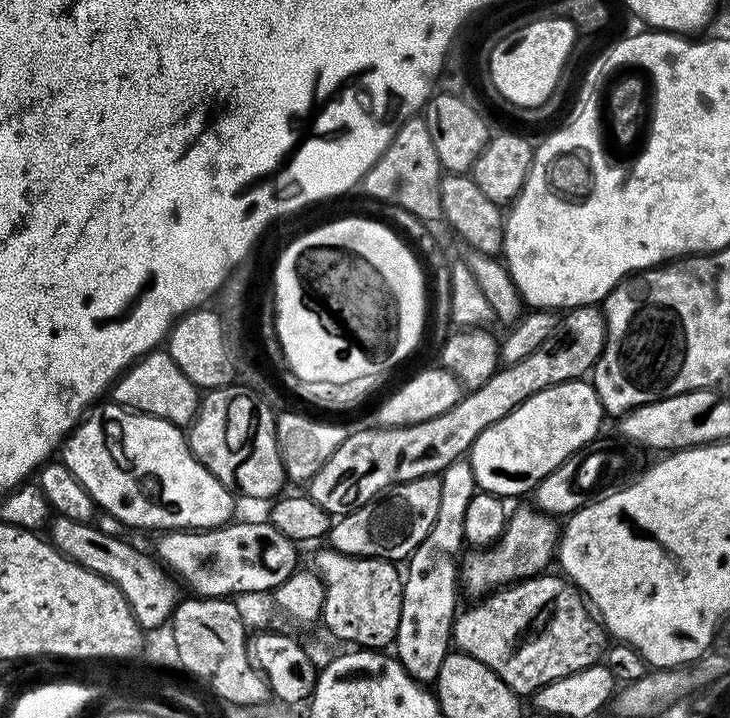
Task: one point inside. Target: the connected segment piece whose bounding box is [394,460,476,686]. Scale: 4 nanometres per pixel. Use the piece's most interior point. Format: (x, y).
(422, 642)

